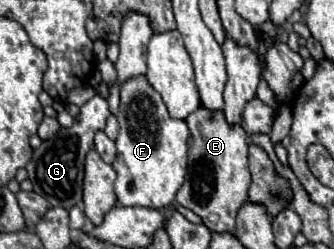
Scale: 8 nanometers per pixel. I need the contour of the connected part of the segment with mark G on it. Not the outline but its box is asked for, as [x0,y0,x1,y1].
[27,95,109,209]

